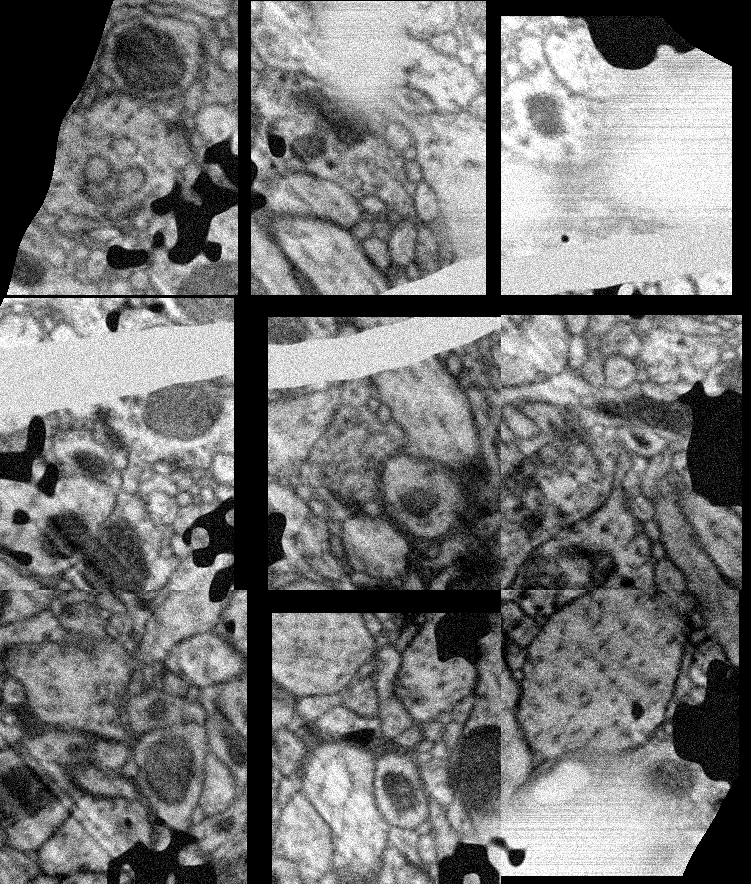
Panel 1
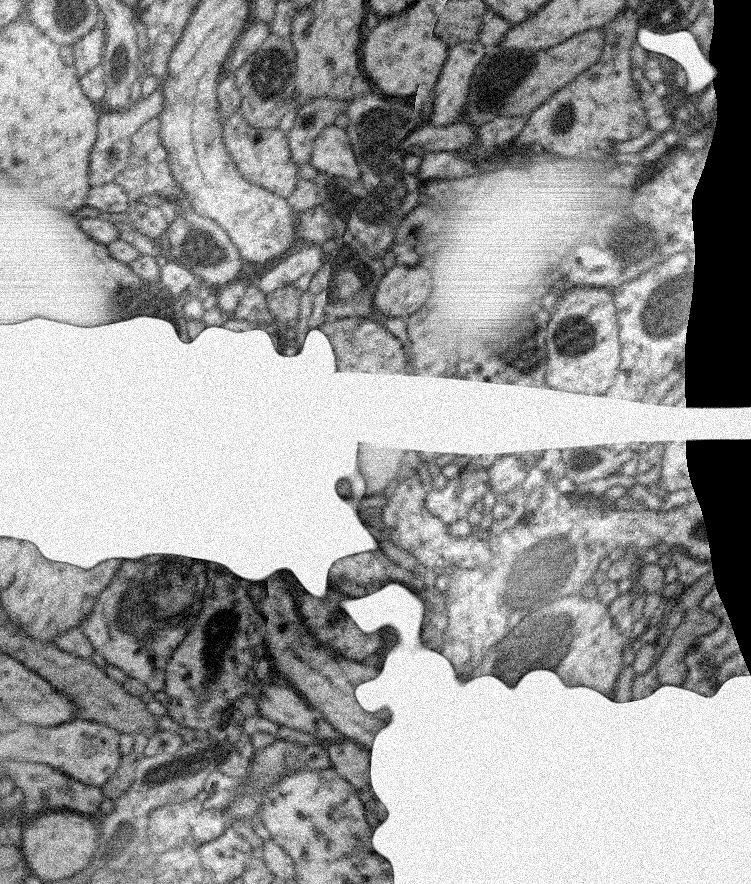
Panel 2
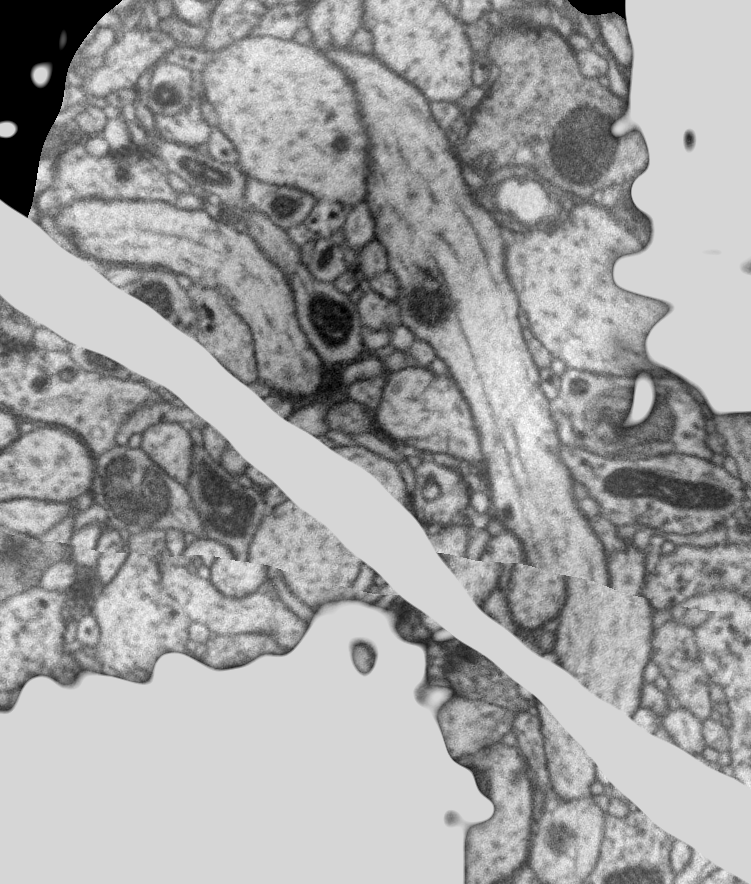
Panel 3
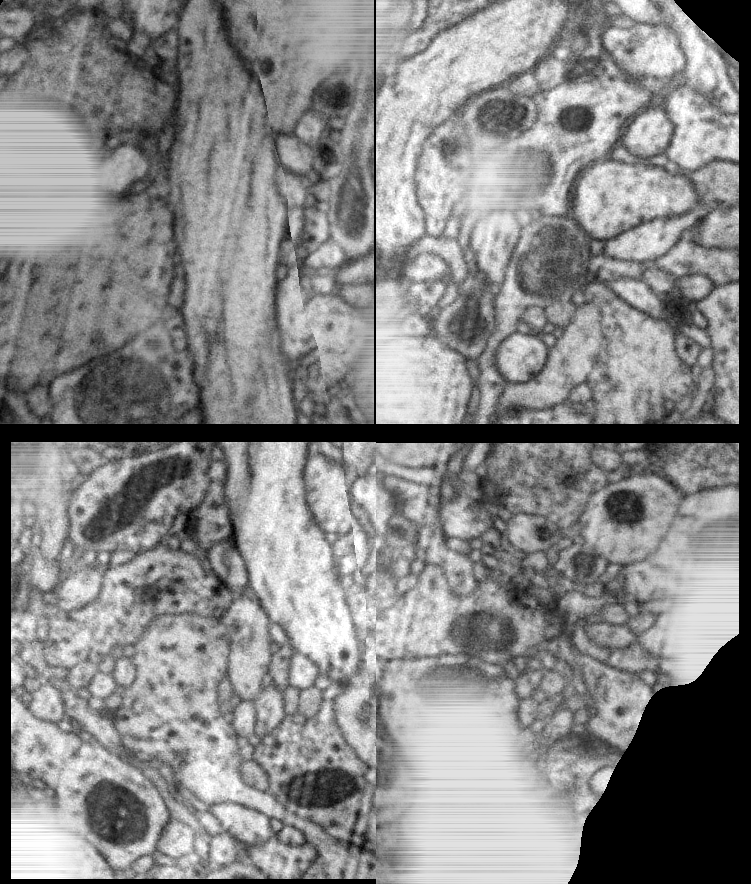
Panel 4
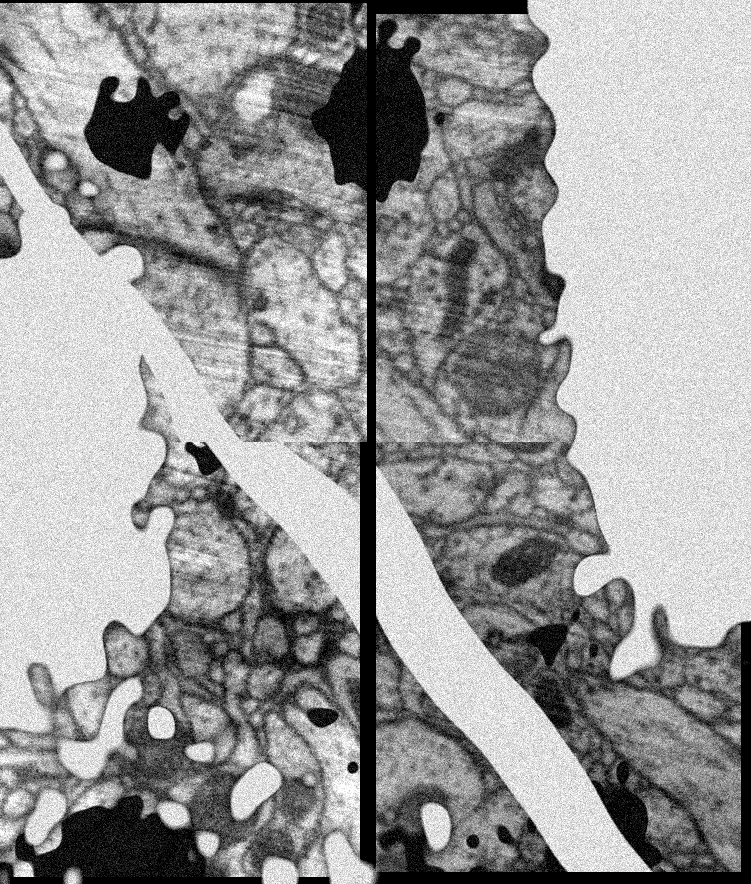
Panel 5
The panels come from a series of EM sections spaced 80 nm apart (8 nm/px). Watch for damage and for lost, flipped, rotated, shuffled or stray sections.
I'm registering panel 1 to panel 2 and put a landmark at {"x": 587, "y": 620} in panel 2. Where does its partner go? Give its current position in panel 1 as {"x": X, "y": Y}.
{"x": 167, "y": 277}

